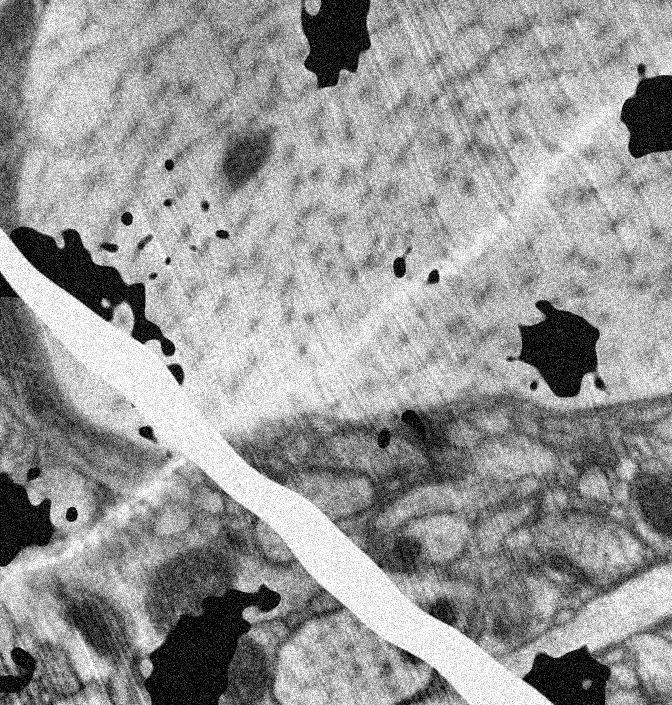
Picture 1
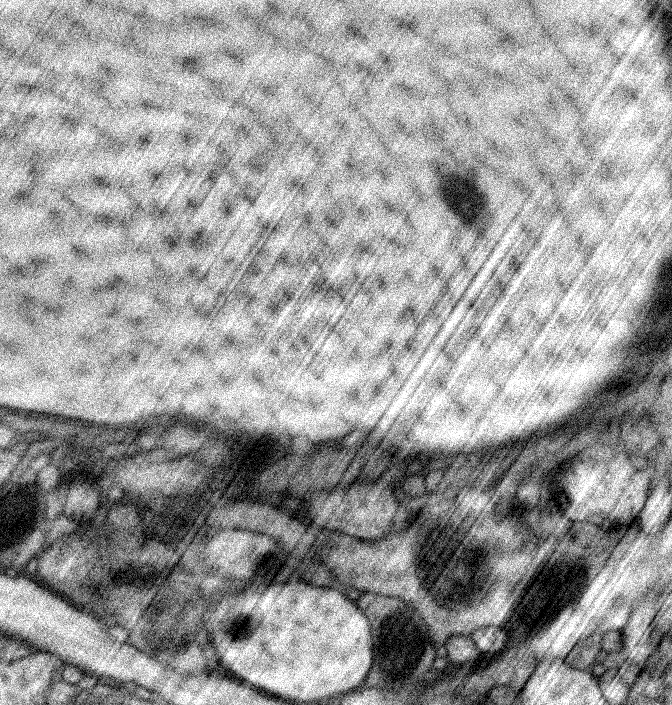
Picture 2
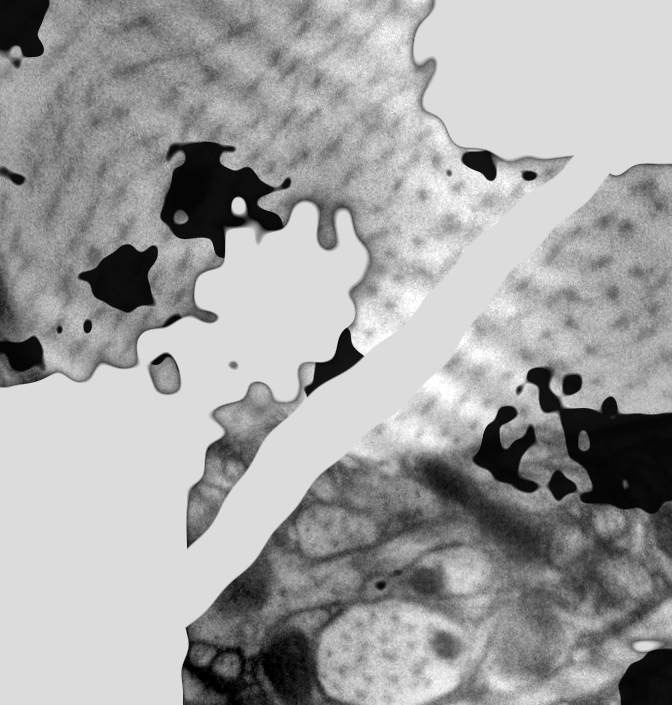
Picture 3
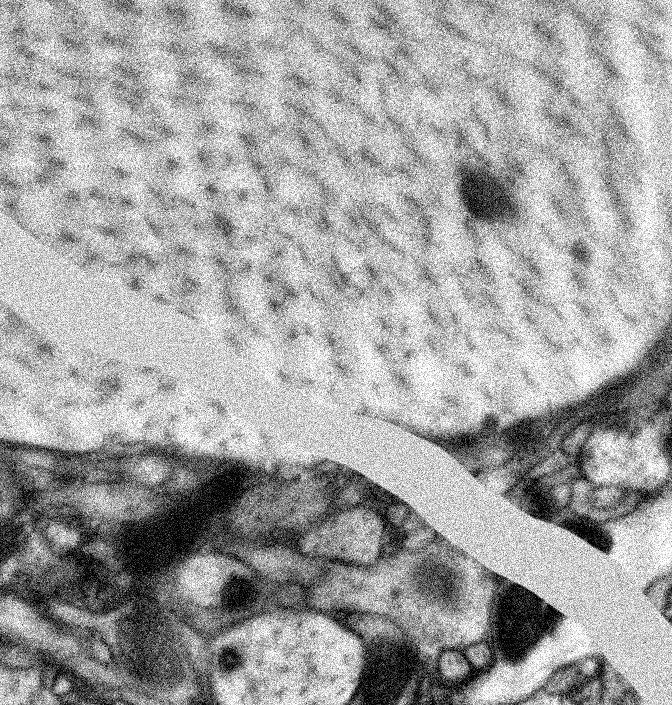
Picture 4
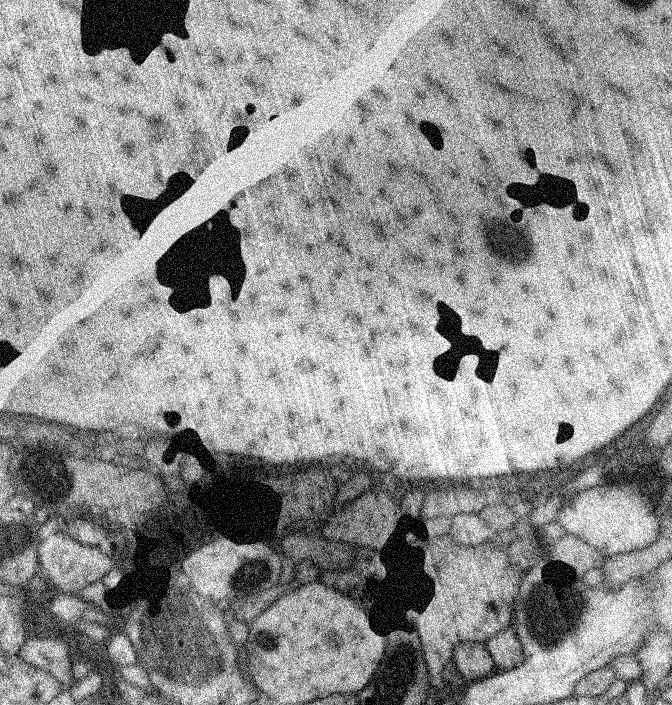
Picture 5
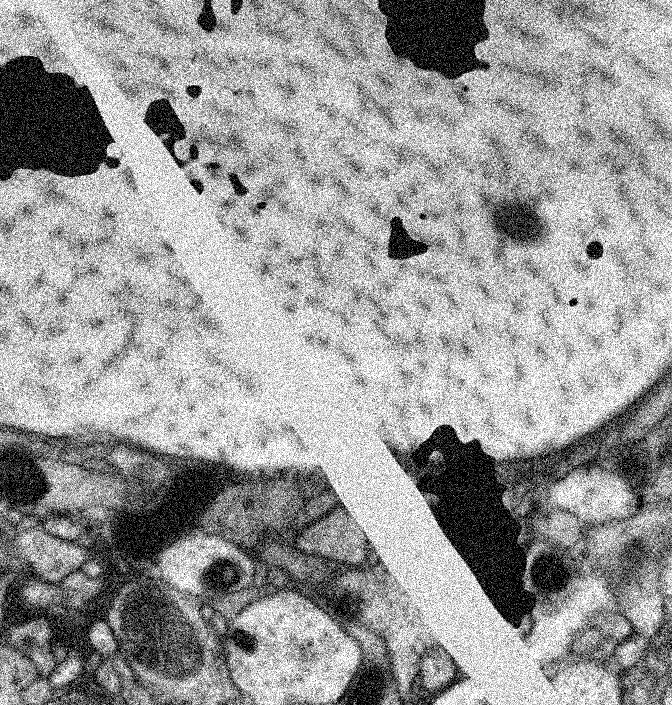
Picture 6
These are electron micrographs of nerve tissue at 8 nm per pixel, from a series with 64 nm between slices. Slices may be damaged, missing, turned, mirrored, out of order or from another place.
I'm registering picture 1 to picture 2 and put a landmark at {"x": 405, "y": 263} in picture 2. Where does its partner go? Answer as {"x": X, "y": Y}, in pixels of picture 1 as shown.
{"x": 295, "y": 232}

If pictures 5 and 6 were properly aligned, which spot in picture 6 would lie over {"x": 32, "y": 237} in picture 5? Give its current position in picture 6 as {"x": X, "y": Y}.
{"x": 16, "y": 260}

